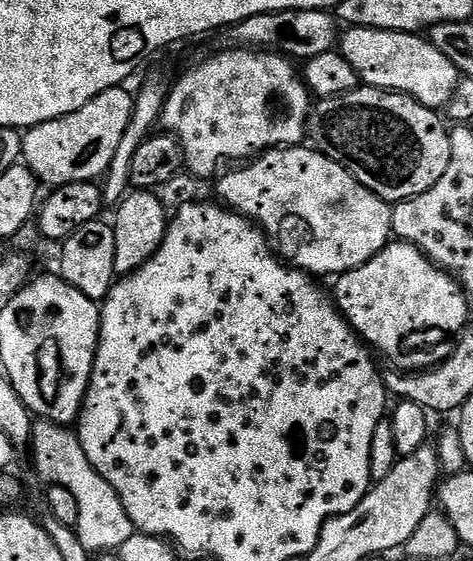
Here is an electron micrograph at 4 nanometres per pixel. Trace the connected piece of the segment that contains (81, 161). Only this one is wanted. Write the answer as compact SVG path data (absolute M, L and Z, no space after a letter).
M124 86L107 89L99 93L99 97L87 101L83 109L75 109L75 113L67 113L67 117L59 117L55 121L43 121L43 125L35 125L24 132L21 140L21 159L24 166L37 178L38 184L49 183L50 188L55 188L72 183L91 183L104 176L115 157L115 149L119 149L119 141L123 141L123 133L127 133L127 125L131 121L134 92L125 90Z

